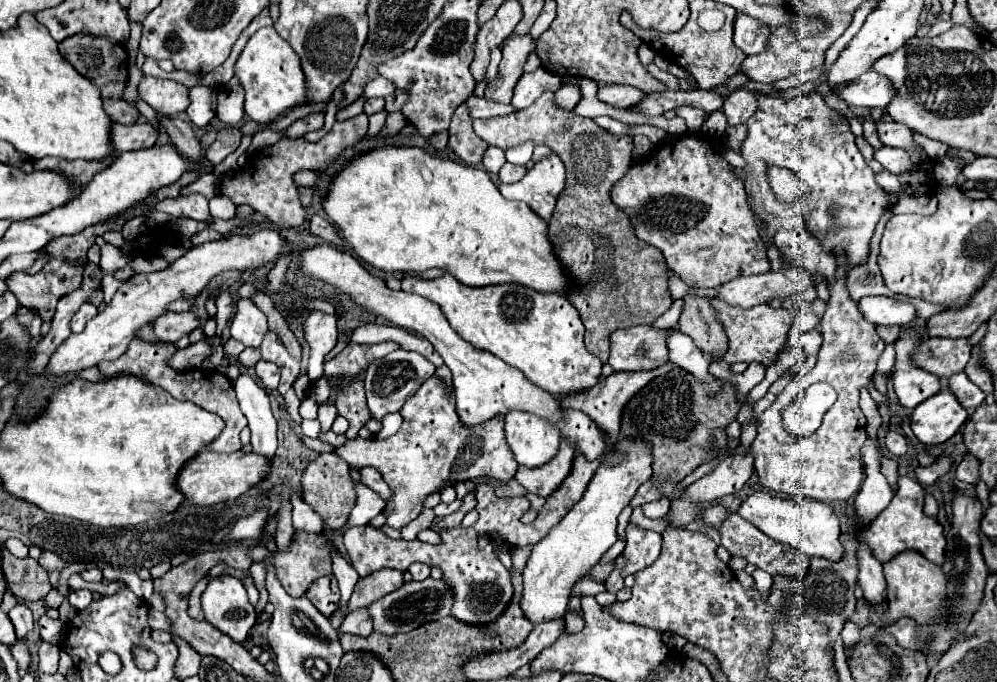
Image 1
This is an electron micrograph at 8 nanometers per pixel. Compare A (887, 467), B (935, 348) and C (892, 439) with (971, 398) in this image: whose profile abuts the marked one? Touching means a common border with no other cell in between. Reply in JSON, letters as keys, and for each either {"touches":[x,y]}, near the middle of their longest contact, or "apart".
{"A":"apart","B":{"touches":[952,374]},"C":"apart"}

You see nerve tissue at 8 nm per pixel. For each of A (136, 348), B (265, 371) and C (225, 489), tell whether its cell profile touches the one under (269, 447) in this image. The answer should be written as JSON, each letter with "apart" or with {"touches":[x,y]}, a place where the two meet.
{"A":{"touches":[239,405]},"B":{"touches":[260,383]},"C":{"touches":[261,454]}}

